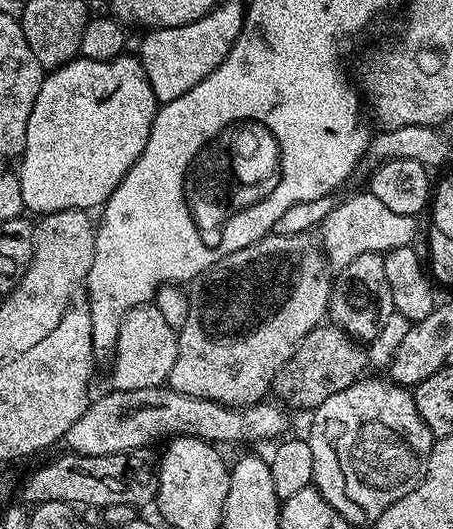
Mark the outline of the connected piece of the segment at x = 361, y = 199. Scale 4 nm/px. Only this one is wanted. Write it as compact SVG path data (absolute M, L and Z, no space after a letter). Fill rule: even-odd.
M369 192L354 194L346 198L335 210L330 210L323 220L326 229L324 253L331 271L337 272L348 268L356 256L365 254L385 255L387 250L404 248L415 240L414 233L418 226L415 216L404 216L400 212L391 212L381 200L376 200Z

